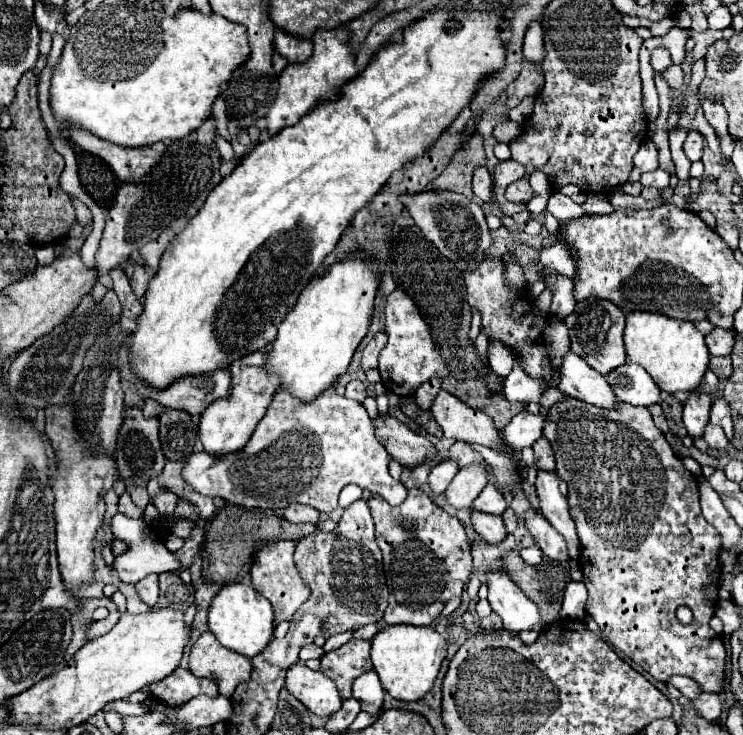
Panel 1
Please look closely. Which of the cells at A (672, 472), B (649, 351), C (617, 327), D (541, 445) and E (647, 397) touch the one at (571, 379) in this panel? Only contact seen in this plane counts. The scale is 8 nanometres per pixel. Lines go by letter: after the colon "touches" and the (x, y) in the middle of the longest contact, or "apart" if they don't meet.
A: touches (593, 404)
B: apart
C: touches (587, 363)
D: apart
E: touches (612, 389)

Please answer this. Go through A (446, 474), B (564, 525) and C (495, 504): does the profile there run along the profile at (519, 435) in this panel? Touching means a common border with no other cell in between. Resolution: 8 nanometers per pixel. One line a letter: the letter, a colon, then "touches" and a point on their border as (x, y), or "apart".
A: apart
B: apart
C: apart

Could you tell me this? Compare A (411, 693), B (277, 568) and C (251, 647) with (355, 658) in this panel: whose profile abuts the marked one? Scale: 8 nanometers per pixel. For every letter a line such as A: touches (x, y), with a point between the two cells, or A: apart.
A: touches (369, 655)
B: apart
C: apart

